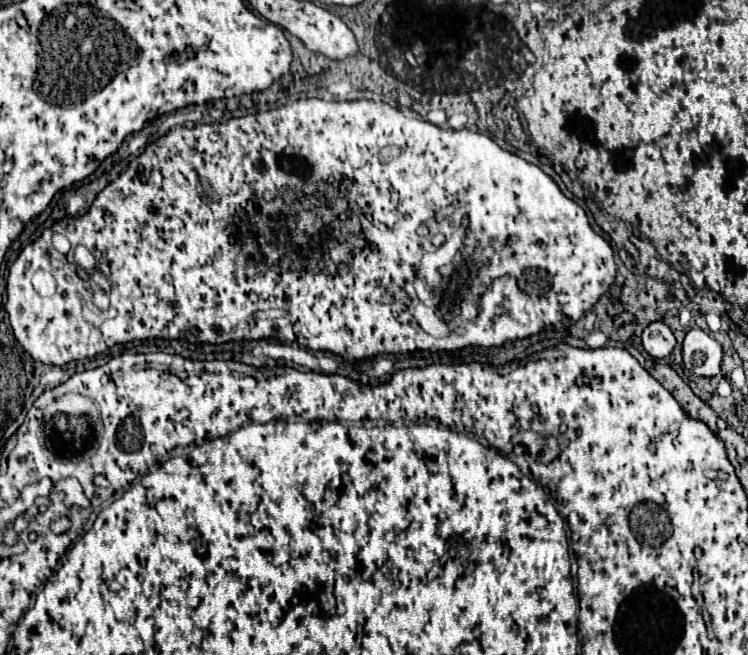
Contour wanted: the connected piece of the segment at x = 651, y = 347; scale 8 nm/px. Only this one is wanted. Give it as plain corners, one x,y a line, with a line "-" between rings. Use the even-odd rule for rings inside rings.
651,322
643,330
643,348
651,358
665,358
675,348
675,336
663,322

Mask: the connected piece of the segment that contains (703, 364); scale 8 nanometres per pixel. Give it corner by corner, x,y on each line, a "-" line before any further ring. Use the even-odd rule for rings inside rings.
691,328
683,342
685,368
695,376
717,376
721,372
723,348
713,334

